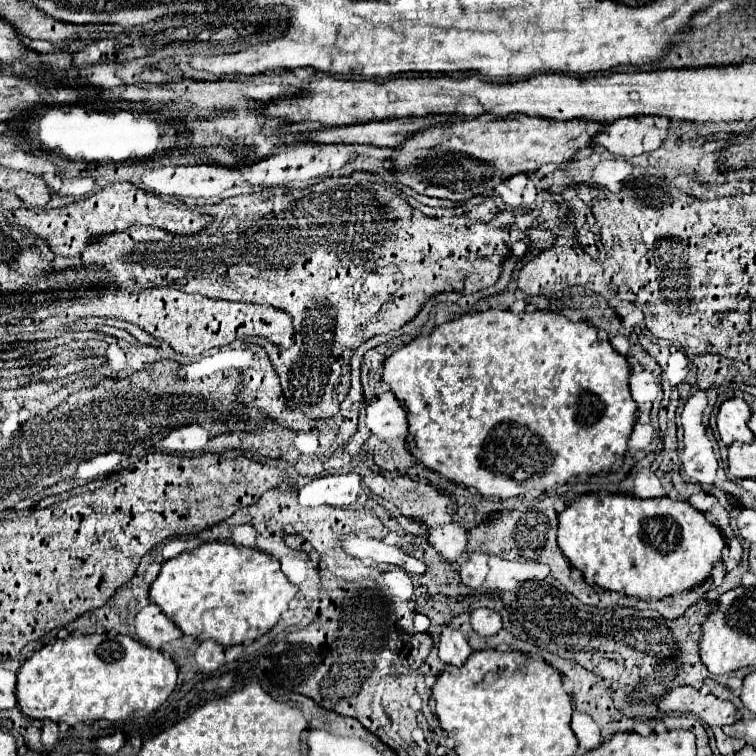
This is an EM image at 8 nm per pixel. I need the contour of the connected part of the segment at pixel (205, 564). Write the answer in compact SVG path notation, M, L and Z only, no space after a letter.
M212 541L166 561L150 585L148 597L184 635L198 641L212 639L230 647L254 641L270 631L282 611L288 609L296 591L296 585L286 579L280 563L270 555L258 549Z

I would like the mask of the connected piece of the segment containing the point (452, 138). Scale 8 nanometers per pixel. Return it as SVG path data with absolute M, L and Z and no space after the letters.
M480 115L476 119L458 119L416 133L412 141L406 139L396 147L388 161L398 183L420 195L450 199L464 205L470 197L486 195L500 181L516 173L532 173L548 163L566 163L578 149L592 145L598 127L600 123L584 119L560 123L528 115L512 115L510 119Z

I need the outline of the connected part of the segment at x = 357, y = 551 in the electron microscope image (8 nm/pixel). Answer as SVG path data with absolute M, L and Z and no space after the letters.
M342 535L340 543L346 553L364 561L366 565L388 563L388 565L396 565L408 573L418 573L418 575L426 571L426 565L422 561L410 557L398 547L386 545L384 541L378 541L378 539L370 539L366 535Z

